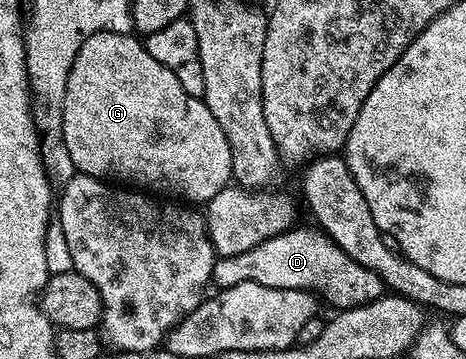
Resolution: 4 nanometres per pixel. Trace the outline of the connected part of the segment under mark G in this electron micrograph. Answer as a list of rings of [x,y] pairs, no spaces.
[[[101,31],[88,37],[80,45],[76,57],[72,61],[72,69],[68,73],[66,88],[60,100],[62,107],[62,143],[66,146],[66,155],[74,162],[75,172],[91,175],[97,179],[113,181],[118,185],[129,185],[143,193],[153,193],[158,197],[169,197],[174,201],[185,201],[190,205],[205,205],[210,202],[220,189],[231,186],[232,183],[232,153],[228,149],[228,137],[224,137],[224,129],[216,122],[216,117],[208,109],[208,105],[197,95],[184,93],[180,81],[176,81],[170,69],[164,69],[152,53],[148,53],[145,42],[130,33],[120,31]]]

